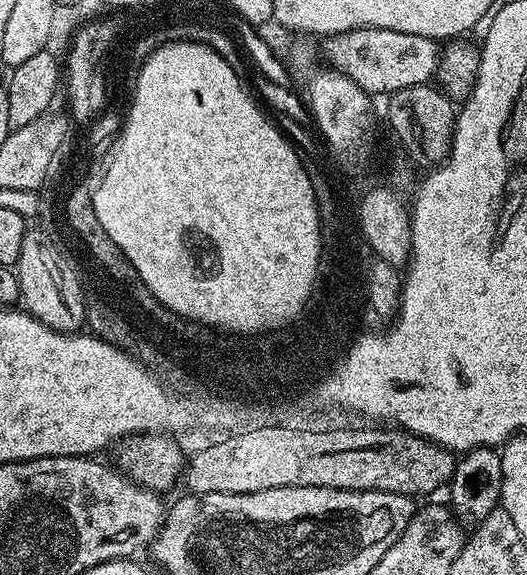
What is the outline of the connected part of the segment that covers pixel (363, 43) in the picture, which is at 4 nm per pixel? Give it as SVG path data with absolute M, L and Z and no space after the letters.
M360 28L340 32L324 41L328 67L344 73L363 91L376 94L392 94L407 86L430 83L441 67L441 48L438 41L423 34L403 34L399 30Z

